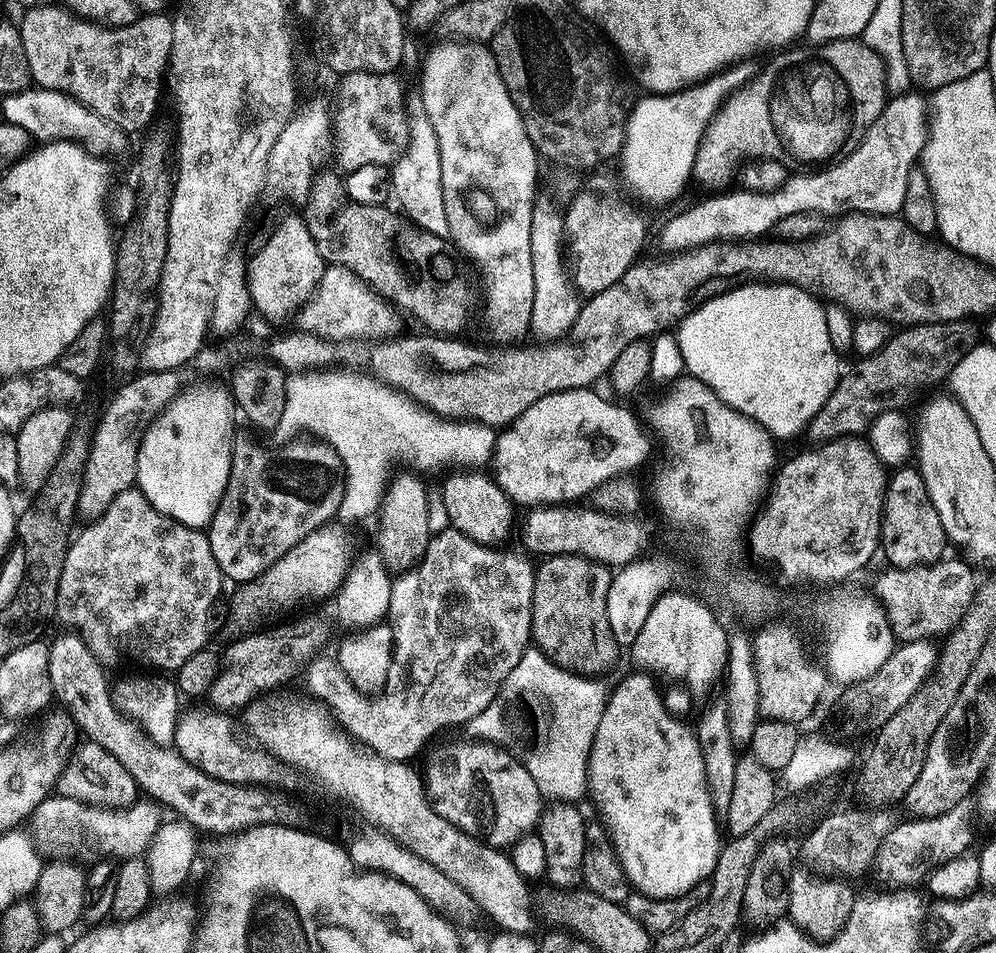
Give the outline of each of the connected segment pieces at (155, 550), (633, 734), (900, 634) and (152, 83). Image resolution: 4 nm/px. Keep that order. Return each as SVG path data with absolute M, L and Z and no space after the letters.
M131 487L121 492L110 502L110 506L96 520L87 523L84 530L73 537L68 545L66 558L63 560L62 575L58 584L58 598L56 599L55 617L66 624L67 629L74 631L92 652L93 656L104 666L116 664L124 660L138 660L140 662L151 662L153 669L164 672L174 672L182 667L187 659L196 652L204 649L207 645L208 632L206 626L210 616L210 610L217 600L221 590L224 577L221 568L214 558L213 550L210 548L207 533L201 529L186 527L182 523L161 514L146 498L139 488Z
M643 670L633 671L633 676L628 676L616 689L611 689L604 705L602 722L598 722L598 734L594 734L594 746L590 750L588 759L588 790L587 795L592 796L592 804L596 807L599 823L612 842L613 850L620 860L621 868L625 872L625 877L635 891L641 892L643 896L658 898L659 900L669 900L672 896L686 894L694 886L705 883L711 877L714 866L718 862L718 854L722 847L720 832L716 829L716 819L718 813L712 807L710 790L706 782L706 766L702 762L702 750L698 746L698 738L691 727L688 728L679 720L672 716L670 709L664 705L664 700L660 697L660 692L656 689L657 681L649 673Z
M942 558L933 564L912 565L909 568L888 568L876 584L875 595L881 602L893 635L903 643L943 637L965 616L976 595L975 569L962 558Z
M63 6L57 8L32 8L25 11L18 21L22 50L26 50L26 62L30 66L32 84L65 92L82 102L90 110L102 114L102 118L116 124L126 134L143 133L156 112L156 99L160 96L160 79L172 60L172 16L168 14L144 14L125 28L110 28L82 20Z

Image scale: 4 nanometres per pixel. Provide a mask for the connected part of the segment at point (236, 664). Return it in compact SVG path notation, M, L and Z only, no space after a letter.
M274 626L241 635L236 639L240 640L229 646L228 658L226 654L226 661L219 675L206 693L207 703L211 707L229 714L235 713L235 708L245 709L259 694L277 689L288 682L288 668L280 664L280 632Z

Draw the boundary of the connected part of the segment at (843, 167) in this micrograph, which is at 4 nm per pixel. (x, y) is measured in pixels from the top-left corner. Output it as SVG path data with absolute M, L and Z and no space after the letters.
M916 90L893 95L885 103L882 114L878 114L874 126L859 137L856 149L829 163L825 172L808 170L805 176L791 175L787 184L774 192L724 190L709 195L709 200L670 217L660 232L661 242L676 248L701 242L764 238L782 218L786 218L786 214L799 212L818 212L824 218L839 218L849 212L897 215L906 198L906 178L910 170L917 167L928 137L926 100L919 95L923 96Z

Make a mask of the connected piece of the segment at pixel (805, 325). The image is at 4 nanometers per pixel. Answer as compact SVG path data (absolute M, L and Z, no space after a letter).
M749 282L742 284L738 288L732 288L728 292L723 292L720 296L712 296L705 300L703 304L699 304L697 308L692 309L678 325L678 340L681 346L682 358L684 359L683 367L689 368L691 375L702 381L706 386L710 386L710 390L714 390L716 394L724 402L731 405L732 408L745 412L749 417L756 421L757 425L764 427L772 437L777 441L783 442L791 436L796 436L805 431L809 422L814 418L814 414L818 414L818 410L822 410L822 406L826 406L826 398L830 398L830 394L834 390L834 386L842 375L842 356L836 352L834 346L831 345L829 331L826 326L825 305L821 303L815 296L802 291L801 288L795 288L793 284L770 284L767 282Z

